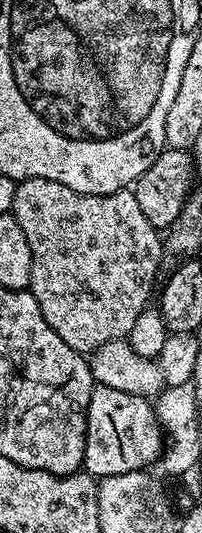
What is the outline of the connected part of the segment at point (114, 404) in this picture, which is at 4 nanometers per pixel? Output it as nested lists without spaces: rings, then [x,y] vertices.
[[[105,385],[93,388],[86,419],[83,464],[83,468],[91,476],[99,479],[147,470],[159,462],[165,448],[166,437],[149,398],[130,395],[126,391],[114,391],[114,387]]]

